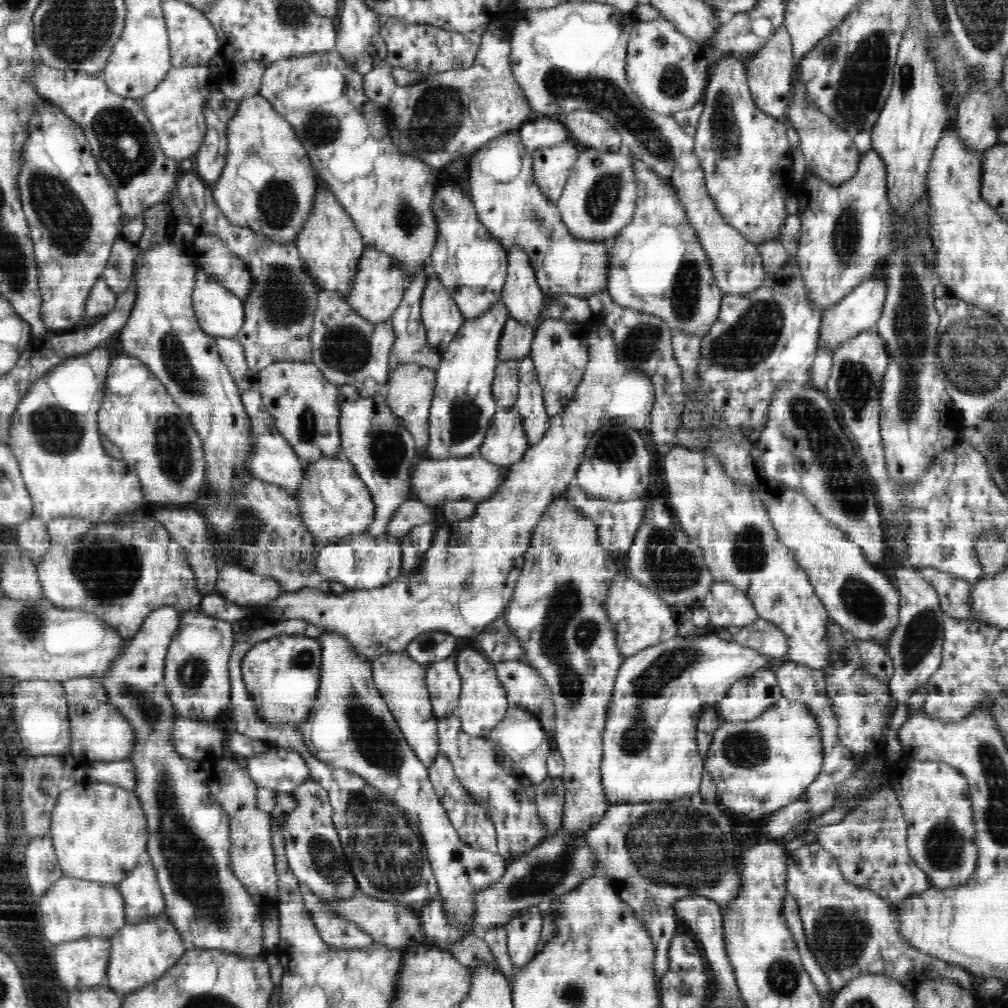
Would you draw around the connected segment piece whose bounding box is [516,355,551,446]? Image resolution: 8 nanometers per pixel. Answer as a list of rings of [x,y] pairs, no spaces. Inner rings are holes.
[[[526,355],[519,362],[519,394],[516,406],[523,415],[528,446],[532,446],[544,438],[550,427],[551,416],[545,407],[543,386],[539,384],[531,355]]]

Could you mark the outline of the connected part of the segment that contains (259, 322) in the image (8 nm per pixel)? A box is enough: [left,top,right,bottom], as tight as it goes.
[164,169,321,373]

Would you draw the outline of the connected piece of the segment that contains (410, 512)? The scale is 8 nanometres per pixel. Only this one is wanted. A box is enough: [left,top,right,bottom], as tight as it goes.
[386,499,436,537]

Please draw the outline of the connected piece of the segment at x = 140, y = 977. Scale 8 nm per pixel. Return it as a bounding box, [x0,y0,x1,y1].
[105,912,188,999]

